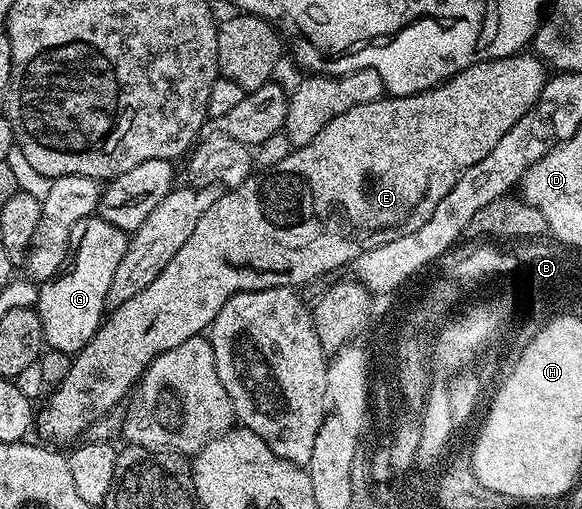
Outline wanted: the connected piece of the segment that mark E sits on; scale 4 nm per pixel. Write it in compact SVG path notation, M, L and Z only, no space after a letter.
M522 51L513 53L509 57L495 57L491 61L475 63L471 67L459 71L442 85L436 85L434 89L424 89L421 93L412 93L406 97L383 95L377 101L359 103L355 107L351 107L351 111L343 111L343 115L335 115L335 119L331 119L331 123L327 123L327 127L323 127L323 131L319 131L319 135L315 135L315 139L311 139L311 143L294 148L287 155L287 159L275 163L275 167L271 167L265 172L254 172L243 183L234 185L228 191L222 192L217 201L211 203L211 207L207 207L207 211L203 211L203 215L199 215L199 223L195 223L195 231L191 231L191 235L187 235L187 243L183 243L183 247L179 247L179 251L175 251L171 263L167 263L167 267L163 267L163 271L159 271L159 275L155 275L155 283L147 283L147 287L143 287L143 291L139 291L139 295L135 295L132 299L127 299L122 305L116 306L102 320L101 326L97 329L97 334L75 354L71 363L71 371L67 371L67 379L63 379L63 383L48 394L49 402L42 409L40 406L39 412L36 414L35 433L42 437L38 438L45 443L57 443L53 441L69 441L79 436L96 417L97 413L105 413L108 409L113 409L120 403L121 399L128 393L129 388L131 391L140 382L141 377L145 374L146 367L157 358L159 353L171 351L171 347L179 347L179 343L187 343L187 339L192 337L202 336L212 325L215 315L219 315L223 303L227 303L227 299L231 299L231 295L259 289L309 285L316 277L325 277L328 273L343 268L344 265L352 266L359 255L363 255L383 243L393 241L395 238L408 233L418 233L423 227L423 223L427 223L427 219L431 219L435 207L439 207L443 195L447 195L447 191L451 191L455 187L455 183L461 178L463 171L467 167L479 163L479 159L488 155L491 147L495 147L495 143L499 143L499 139L503 139L503 135L507 135L507 131L511 131L511 127L515 127L515 123L519 123L519 119L523 119L523 115L527 115L530 107L541 98L543 87L550 76L550 70L542 58L532 52Z

